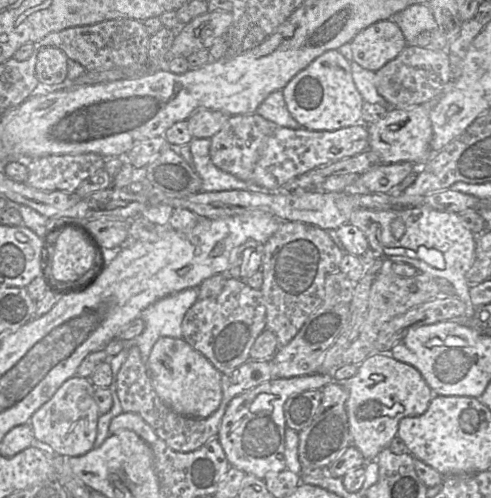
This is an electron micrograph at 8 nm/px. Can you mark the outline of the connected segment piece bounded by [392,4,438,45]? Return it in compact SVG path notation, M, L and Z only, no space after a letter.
M414 4L392 18L400 27L407 45L415 45L417 36L423 31L438 29L437 22L427 4Z

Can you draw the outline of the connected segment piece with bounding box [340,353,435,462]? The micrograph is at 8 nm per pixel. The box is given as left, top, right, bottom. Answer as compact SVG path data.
M373 353L358 365L356 375L340 384L348 390L346 411L351 443L362 453L366 462L376 461L379 453L388 448L397 436L401 419L425 413L435 395L416 368L382 353Z

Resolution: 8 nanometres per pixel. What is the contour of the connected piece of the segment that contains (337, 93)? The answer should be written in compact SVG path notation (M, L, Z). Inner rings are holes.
M330 50L299 72L282 89L288 111L302 128L336 131L362 123L364 100L352 77L351 65L337 50Z

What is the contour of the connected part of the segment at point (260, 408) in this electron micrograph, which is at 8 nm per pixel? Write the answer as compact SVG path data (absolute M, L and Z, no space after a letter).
M311 374L291 378L274 378L235 396L223 415L217 439L230 466L264 479L269 472L286 468L284 404L288 398L307 390L321 390L334 382L332 374Z

